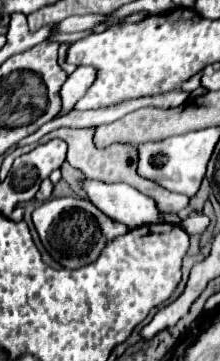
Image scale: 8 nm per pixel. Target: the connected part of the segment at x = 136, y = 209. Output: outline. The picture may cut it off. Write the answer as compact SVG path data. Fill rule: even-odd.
M83 180L81 188L101 212L105 212L117 222L127 224L129 228L153 222L181 224L181 218L177 214L161 212L153 198L141 194L137 188L123 182L107 184L103 180Z

